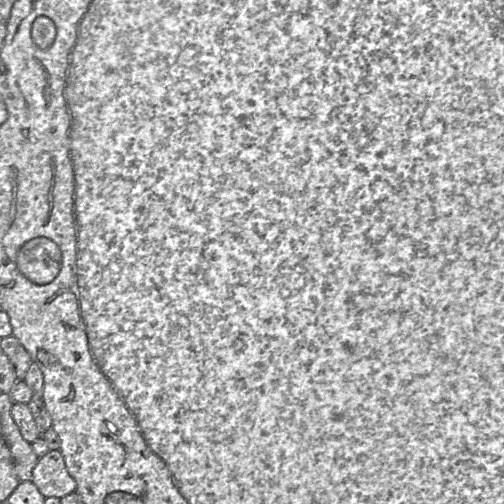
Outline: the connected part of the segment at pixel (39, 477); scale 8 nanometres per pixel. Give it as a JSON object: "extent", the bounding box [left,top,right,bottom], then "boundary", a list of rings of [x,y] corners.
{"extent":[31,450,76,498],"boundary":[[[50,450],[38,459],[31,480],[44,497],[62,498],[76,491],[76,481],[68,473],[60,450]]]}

